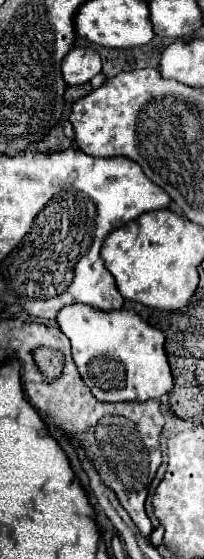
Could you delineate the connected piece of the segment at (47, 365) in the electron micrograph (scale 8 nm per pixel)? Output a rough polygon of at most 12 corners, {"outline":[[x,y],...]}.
{"outline":[[50,348],[32,350],[38,370],[54,380],[64,370],[64,354]]}

